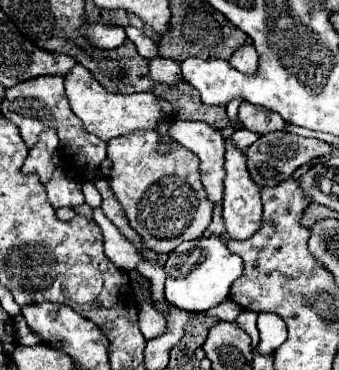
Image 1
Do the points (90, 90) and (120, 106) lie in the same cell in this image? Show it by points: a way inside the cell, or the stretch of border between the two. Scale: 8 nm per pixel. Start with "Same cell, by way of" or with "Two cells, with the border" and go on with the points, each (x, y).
Same cell, by way of (102, 105)

